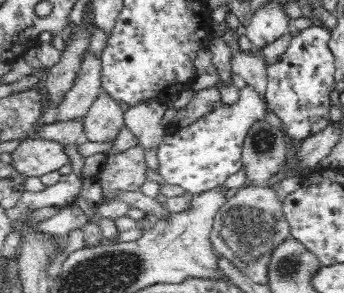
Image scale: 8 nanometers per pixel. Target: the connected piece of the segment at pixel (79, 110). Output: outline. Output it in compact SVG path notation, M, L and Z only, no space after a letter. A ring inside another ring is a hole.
M86 53L76 75L74 85L52 107L46 109L44 121L49 123L66 123L66 121L83 121L90 107L102 93L101 60Z

